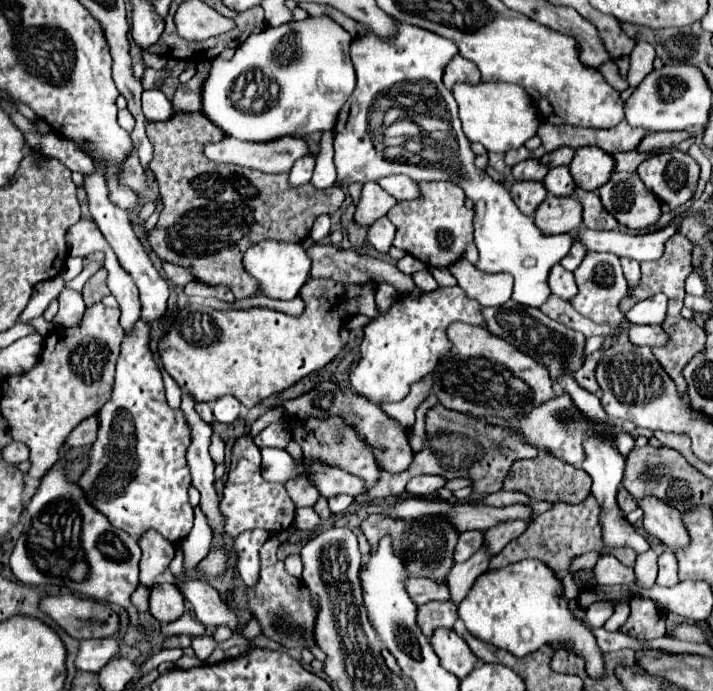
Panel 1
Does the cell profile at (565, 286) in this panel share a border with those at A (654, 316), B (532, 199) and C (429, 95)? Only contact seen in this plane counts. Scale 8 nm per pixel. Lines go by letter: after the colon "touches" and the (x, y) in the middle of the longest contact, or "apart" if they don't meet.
A: apart
B: apart
C: touches (548, 277)

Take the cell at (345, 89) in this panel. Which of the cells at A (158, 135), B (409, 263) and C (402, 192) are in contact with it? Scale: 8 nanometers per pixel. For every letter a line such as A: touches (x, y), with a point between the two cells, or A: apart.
A: touches (218, 128)
B: apart
C: apart

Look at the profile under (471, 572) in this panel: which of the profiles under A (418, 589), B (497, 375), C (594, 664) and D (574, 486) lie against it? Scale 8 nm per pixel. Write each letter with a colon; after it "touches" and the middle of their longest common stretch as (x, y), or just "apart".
A: touches (448, 588)
B: apart
C: touches (472, 586)
D: apart

